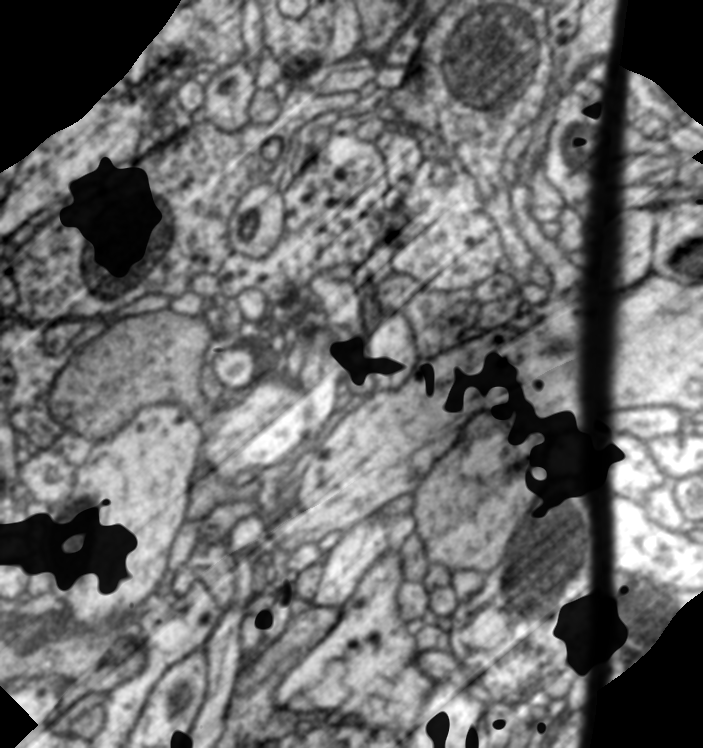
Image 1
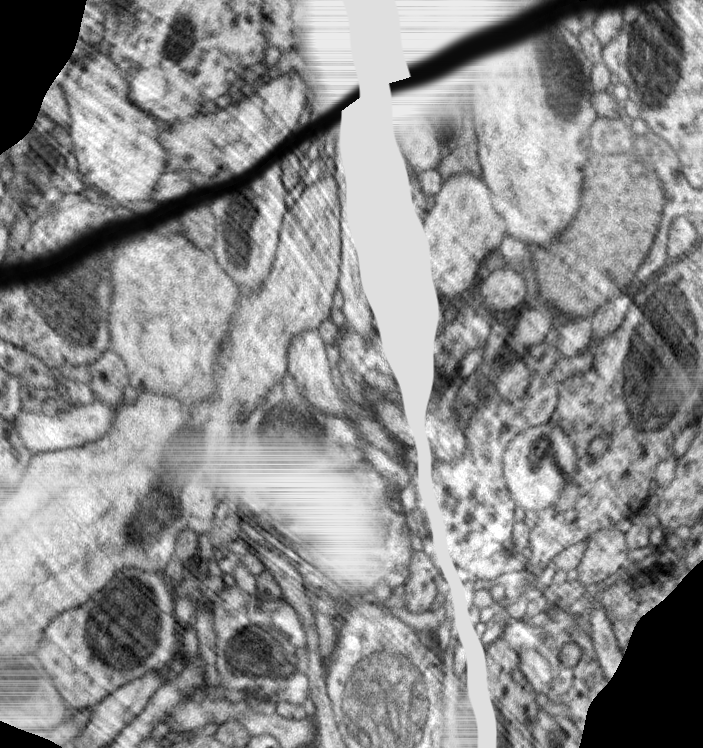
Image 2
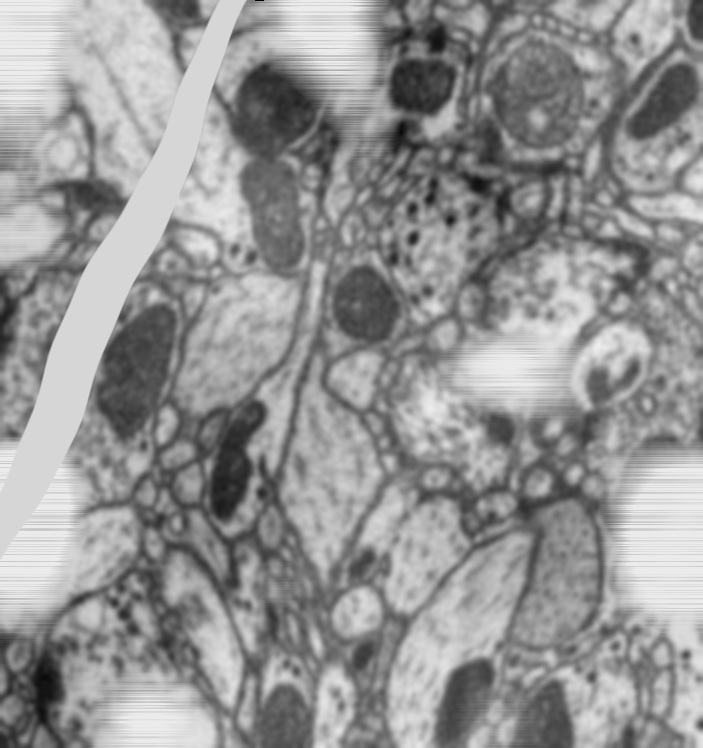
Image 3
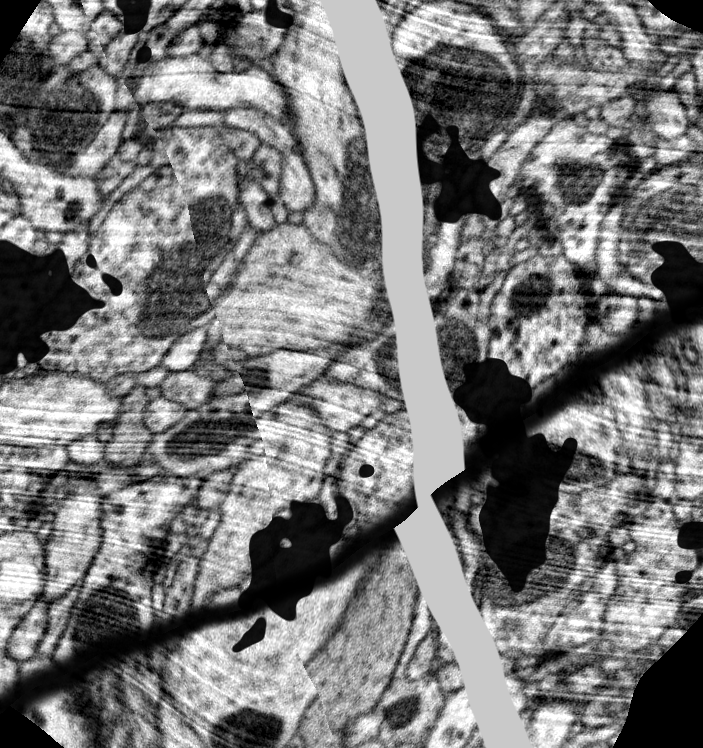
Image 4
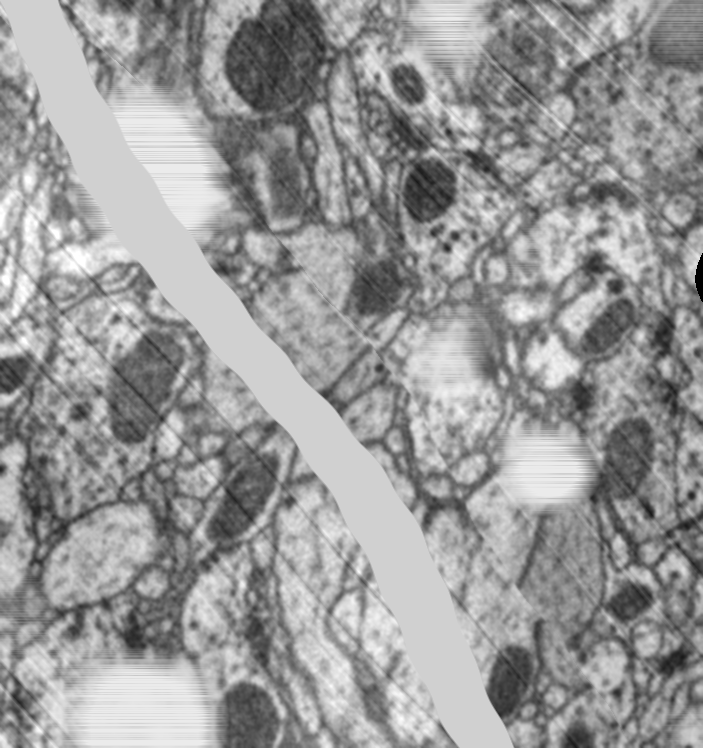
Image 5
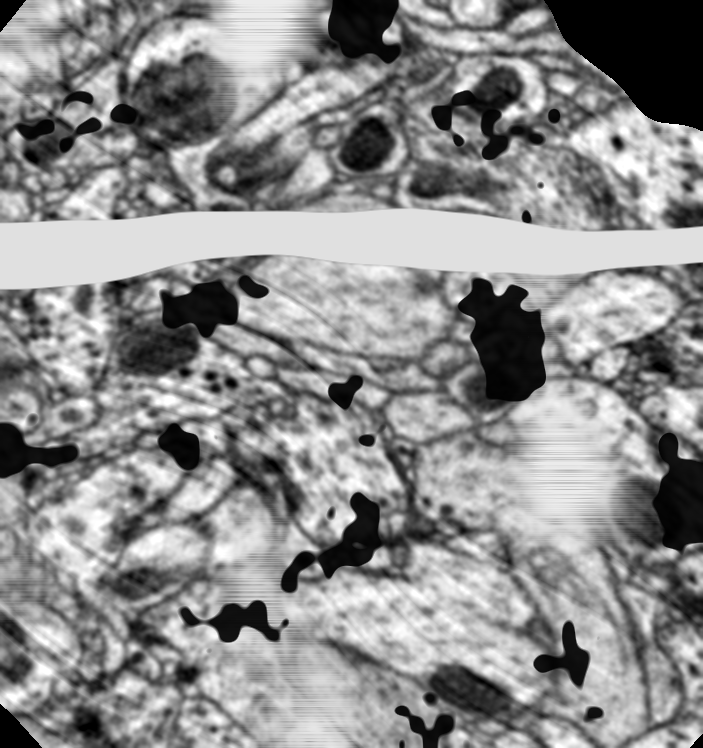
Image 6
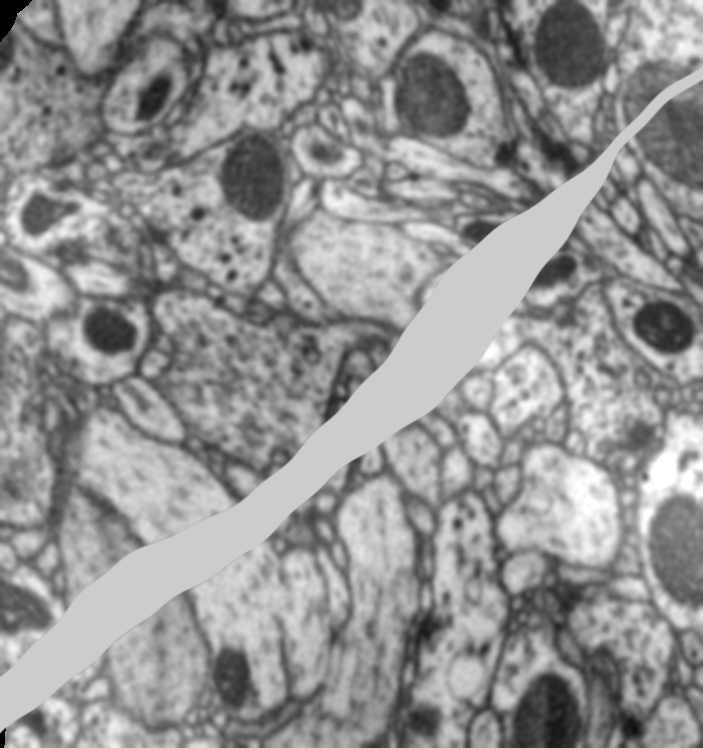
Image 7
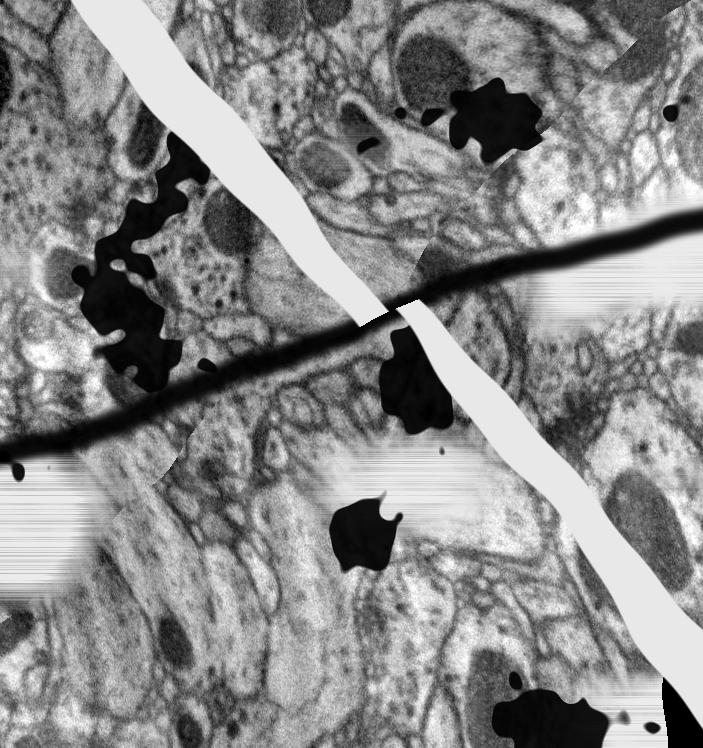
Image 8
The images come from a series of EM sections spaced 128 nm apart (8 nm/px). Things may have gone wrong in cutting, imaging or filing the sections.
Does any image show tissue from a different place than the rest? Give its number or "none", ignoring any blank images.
none

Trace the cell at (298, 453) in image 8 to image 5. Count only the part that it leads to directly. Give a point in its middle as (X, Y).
(366, 420)

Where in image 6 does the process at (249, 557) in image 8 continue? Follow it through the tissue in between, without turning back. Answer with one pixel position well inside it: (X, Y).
(485, 546)

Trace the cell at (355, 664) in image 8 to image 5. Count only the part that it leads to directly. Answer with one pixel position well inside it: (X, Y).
(317, 527)

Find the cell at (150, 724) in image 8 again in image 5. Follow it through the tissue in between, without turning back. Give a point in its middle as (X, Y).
(527, 736)

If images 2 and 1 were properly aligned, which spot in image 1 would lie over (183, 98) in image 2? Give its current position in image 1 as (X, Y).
(369, 731)

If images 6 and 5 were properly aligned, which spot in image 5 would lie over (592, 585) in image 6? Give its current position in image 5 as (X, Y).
(332, 716)

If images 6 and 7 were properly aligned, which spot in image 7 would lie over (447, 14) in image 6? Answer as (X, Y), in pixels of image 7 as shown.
(702, 253)

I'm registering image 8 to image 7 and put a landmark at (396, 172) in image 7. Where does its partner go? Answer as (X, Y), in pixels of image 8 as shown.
(409, 182)

